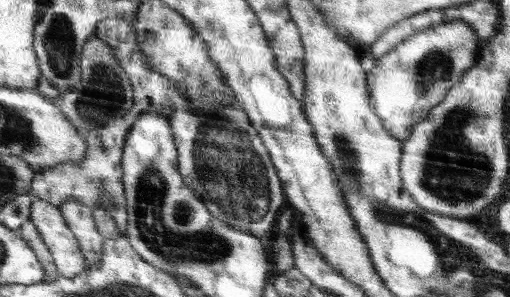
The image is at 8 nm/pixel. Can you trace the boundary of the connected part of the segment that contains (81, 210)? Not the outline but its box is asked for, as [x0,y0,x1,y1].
[59,199,106,267]

